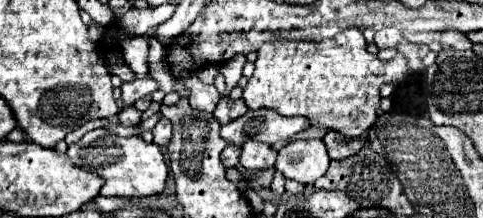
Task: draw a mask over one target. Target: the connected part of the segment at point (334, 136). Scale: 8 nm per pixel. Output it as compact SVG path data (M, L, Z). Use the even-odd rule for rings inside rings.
M329 131L325 137L323 137L323 143L327 145L327 153L331 159L345 159L345 157L351 157L355 153L359 153L363 149L363 145L367 143L367 137L363 139L353 139L353 141L347 141L345 137L341 137L341 133L333 133Z

